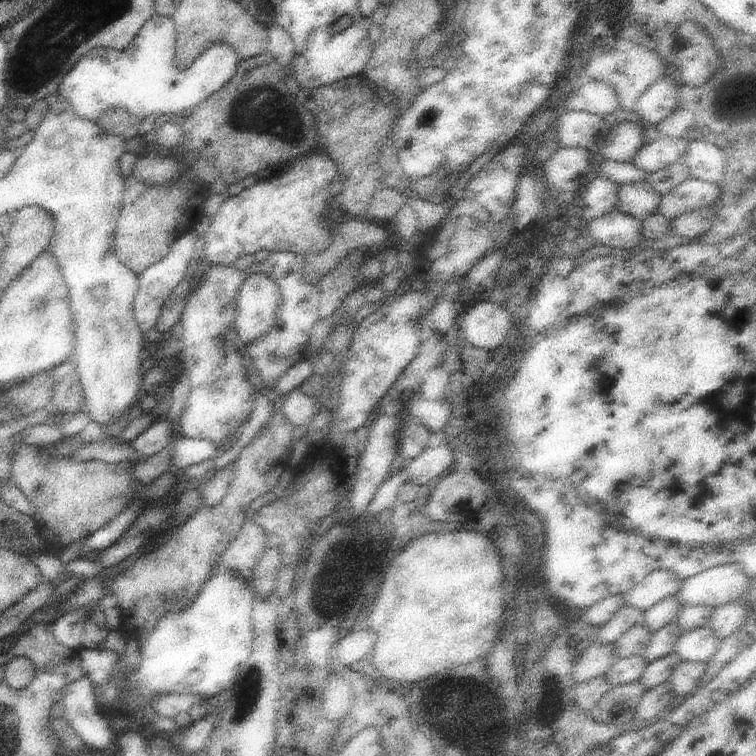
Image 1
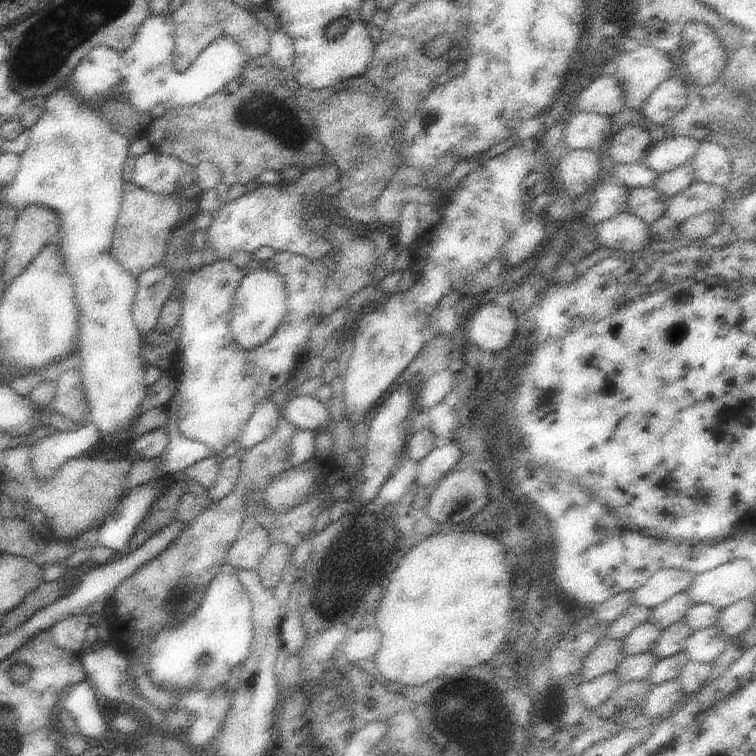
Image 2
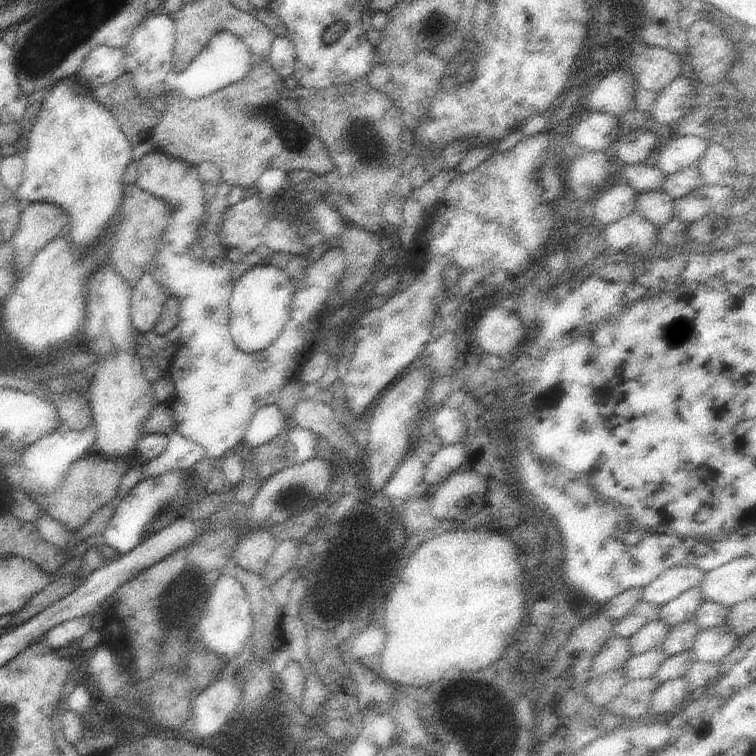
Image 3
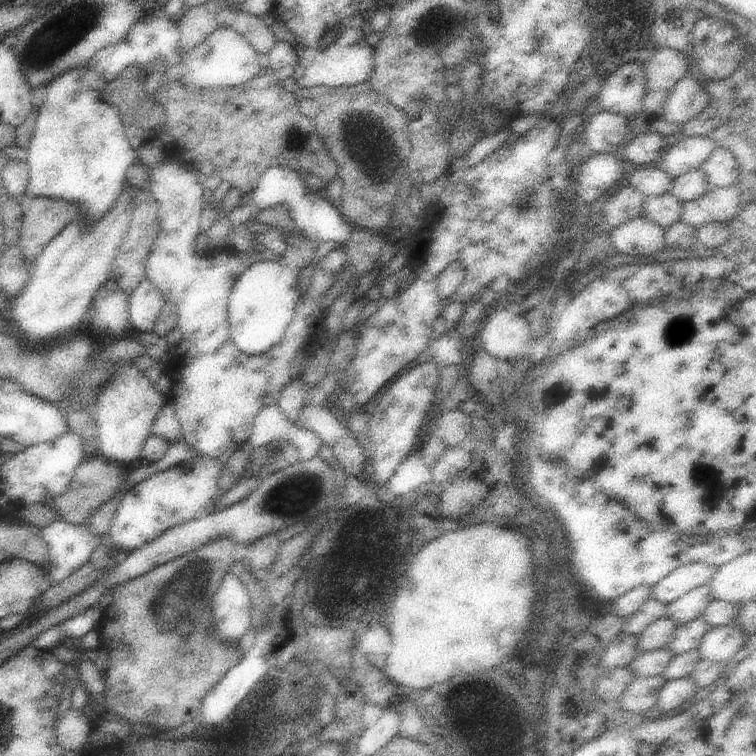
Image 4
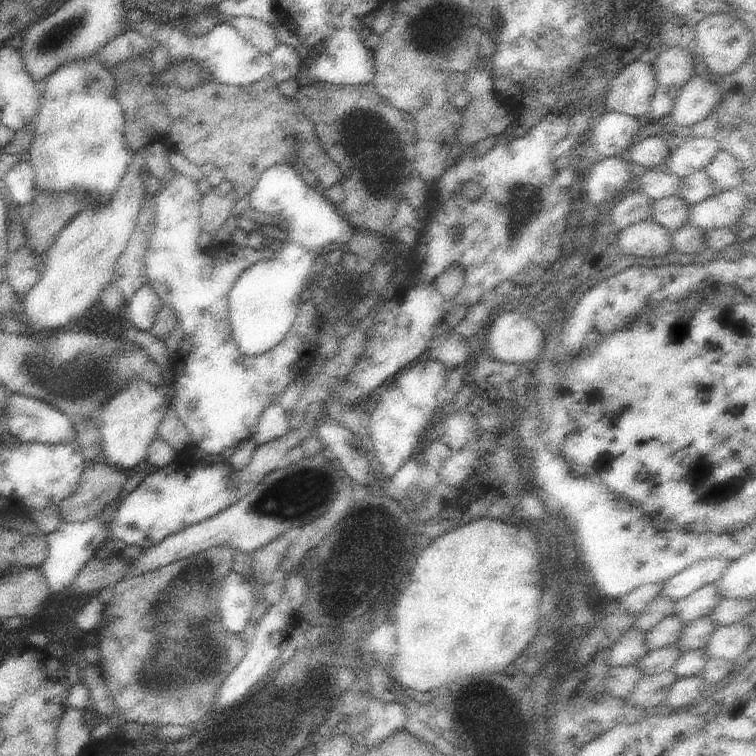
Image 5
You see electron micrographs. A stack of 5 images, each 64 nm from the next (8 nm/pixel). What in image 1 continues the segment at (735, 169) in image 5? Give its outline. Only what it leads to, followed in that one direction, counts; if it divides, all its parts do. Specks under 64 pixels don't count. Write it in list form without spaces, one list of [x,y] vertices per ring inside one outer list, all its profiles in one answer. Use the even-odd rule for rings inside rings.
[[[691,138],[691,144],[685,156],[685,164],[689,166],[691,178],[705,180],[705,182],[719,186],[725,178],[727,158],[719,146],[711,142],[703,142],[699,138]]]

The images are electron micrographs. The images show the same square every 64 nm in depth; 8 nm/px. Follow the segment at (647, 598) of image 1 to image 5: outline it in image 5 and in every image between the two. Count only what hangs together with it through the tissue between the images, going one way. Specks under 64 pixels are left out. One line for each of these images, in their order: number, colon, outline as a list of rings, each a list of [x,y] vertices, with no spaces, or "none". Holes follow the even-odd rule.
2: [[[675,568],[659,570],[641,588],[637,588],[633,592],[633,604],[655,610],[669,598],[673,598],[681,592],[687,592],[695,578],[697,578],[697,574],[685,572],[685,570],[675,570]]]
3: [[[679,566],[669,568],[663,576],[653,580],[643,588],[643,602],[651,602],[655,606],[665,606],[667,602],[675,600],[683,592],[691,588],[699,588],[707,572],[695,566]]]
4: [[[687,564],[683,568],[677,568],[653,586],[651,600],[661,600],[665,604],[671,604],[677,598],[685,596],[687,592],[699,586],[707,586],[715,576],[717,568],[719,566],[709,566],[709,564]]]
5: [[[713,558],[713,560],[701,560],[693,566],[689,566],[687,570],[671,576],[665,584],[663,584],[663,598],[673,598],[673,602],[693,594],[695,590],[709,586],[709,584],[717,584],[723,576],[723,572],[733,564],[733,560],[729,558]]]

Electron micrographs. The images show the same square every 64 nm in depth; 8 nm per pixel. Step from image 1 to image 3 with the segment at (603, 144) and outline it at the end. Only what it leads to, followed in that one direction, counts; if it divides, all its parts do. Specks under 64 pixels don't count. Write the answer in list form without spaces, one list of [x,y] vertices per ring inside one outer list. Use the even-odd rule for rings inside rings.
[[[631,130],[633,134],[629,136],[621,136],[621,140],[613,146],[611,154],[615,158],[615,162],[619,164],[627,164],[627,166],[635,166],[635,164],[643,164],[643,162],[651,162],[651,158],[655,158],[659,146],[659,136],[655,132],[641,132],[641,130]]]

